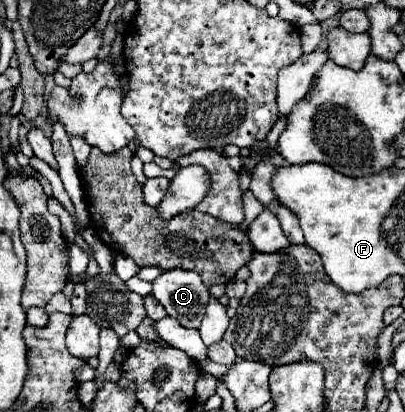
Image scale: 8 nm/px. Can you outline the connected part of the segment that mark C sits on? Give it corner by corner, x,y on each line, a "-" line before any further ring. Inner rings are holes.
170,269
154,281
154,297
180,325
198,329
210,293
196,271

